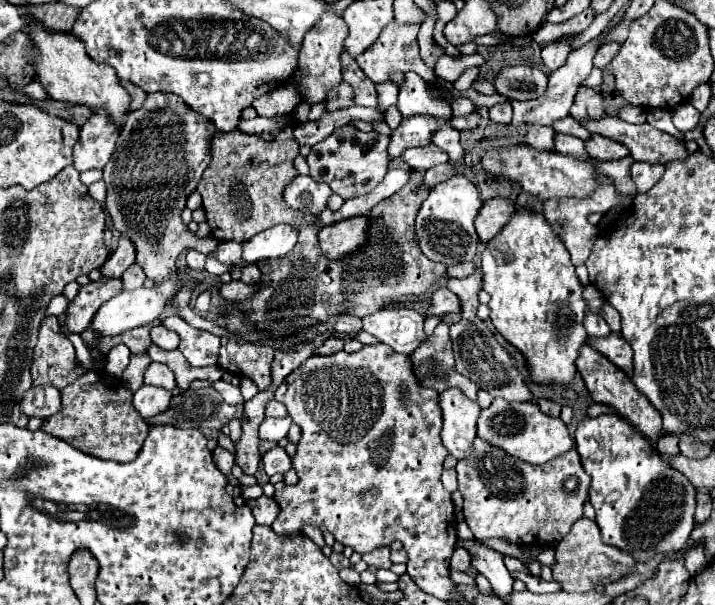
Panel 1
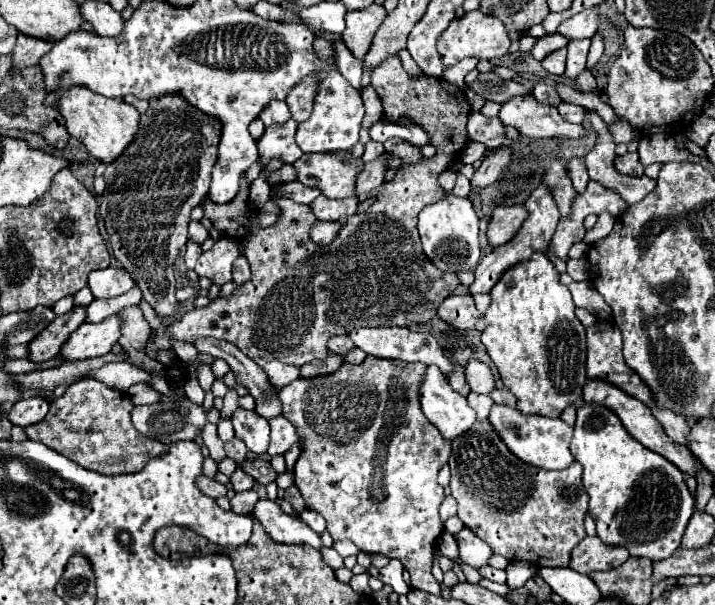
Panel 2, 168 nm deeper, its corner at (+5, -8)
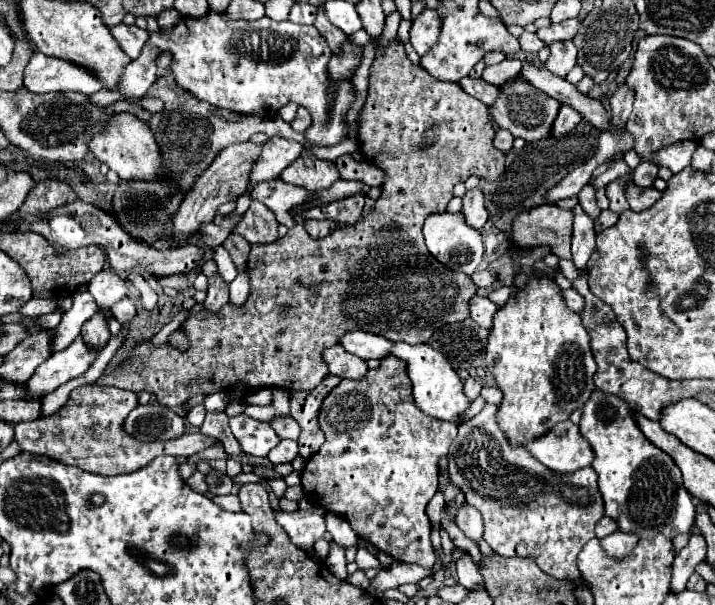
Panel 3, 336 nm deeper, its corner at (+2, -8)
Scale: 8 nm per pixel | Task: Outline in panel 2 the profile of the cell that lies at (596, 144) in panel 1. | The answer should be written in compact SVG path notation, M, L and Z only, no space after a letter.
M625 153L621 159L615 159L615 169L625 175L641 177L643 175L643 165L639 161L639 153Z

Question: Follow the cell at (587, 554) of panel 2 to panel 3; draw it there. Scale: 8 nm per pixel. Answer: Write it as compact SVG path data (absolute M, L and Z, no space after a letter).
M616 531L616 533L600 539L602 551L614 559L622 559L622 557L630 555L630 551L636 547L636 543L638 543L638 537L622 533L622 531Z

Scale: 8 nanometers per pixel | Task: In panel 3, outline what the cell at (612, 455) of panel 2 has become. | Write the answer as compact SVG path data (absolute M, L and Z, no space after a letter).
M594 391L582 409L580 433L594 451L592 469L598 475L604 515L618 523L618 531L636 533L638 539L650 539L658 533L674 539L680 533L692 531L696 507L692 495L682 485L680 469L670 455L642 435L628 403Z

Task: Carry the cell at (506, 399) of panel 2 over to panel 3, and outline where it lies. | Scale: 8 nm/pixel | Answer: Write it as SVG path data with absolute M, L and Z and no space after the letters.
M484 387L484 389L482 389L482 397L486 399L486 403L500 405L500 403L502 403L502 397L504 397L504 393L500 391L500 387Z

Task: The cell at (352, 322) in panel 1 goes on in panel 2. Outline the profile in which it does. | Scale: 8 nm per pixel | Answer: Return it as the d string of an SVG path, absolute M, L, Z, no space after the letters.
M343 335L343 337L331 337L331 341L329 341L329 351L337 353L341 357L345 357L353 349L355 349L355 345L349 341L347 335Z

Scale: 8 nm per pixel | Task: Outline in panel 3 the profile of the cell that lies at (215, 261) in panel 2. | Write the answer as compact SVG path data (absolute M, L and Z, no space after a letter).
M220 273L208 277L208 297L204 301L204 307L216 313L226 305L226 301L228 301L228 283L222 279Z

